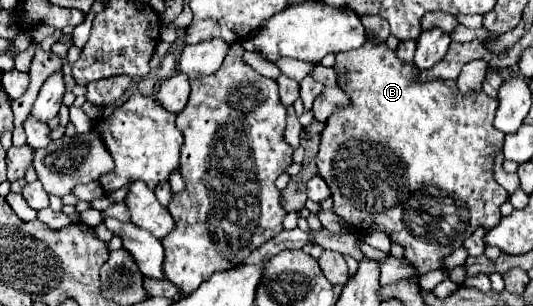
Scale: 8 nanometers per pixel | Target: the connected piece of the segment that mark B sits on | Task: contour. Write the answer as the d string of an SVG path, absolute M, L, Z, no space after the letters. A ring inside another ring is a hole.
M367 38L367 44L363 44L363 48L337 54L335 58L337 60L335 60L333 68L337 72L337 86L349 96L351 104L345 106L345 108L335 108L331 118L327 118L325 128L321 132L321 144L319 144L317 160L315 160L319 176L323 176L323 180L327 182L327 186L331 190L333 212L337 216L341 216L347 224L351 224L359 232L379 230L379 232L387 234L393 244L401 244L405 248L403 258L407 258L407 262L415 268L415 272L419 272L419 276L423 276L423 274L427 274L431 270L443 268L443 258L453 254L463 244L463 240L467 236L471 236L471 232L475 228L479 228L479 226L493 228L501 220L499 206L507 200L507 192L493 178L495 152L501 150L503 138L505 138L503 132L493 128L493 116L495 116L495 110L497 110L497 100L489 98L481 90L479 92L471 92L471 96L463 96L459 92L459 88L457 88L457 80L427 80L427 82L419 82L419 70L415 68L413 62L399 60L393 50L389 50L385 44L375 44L371 38Z

